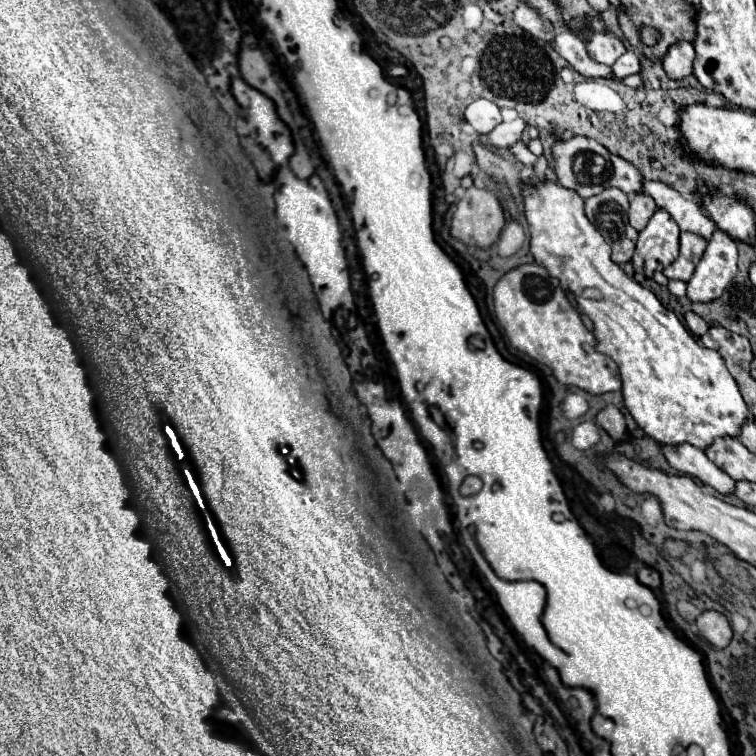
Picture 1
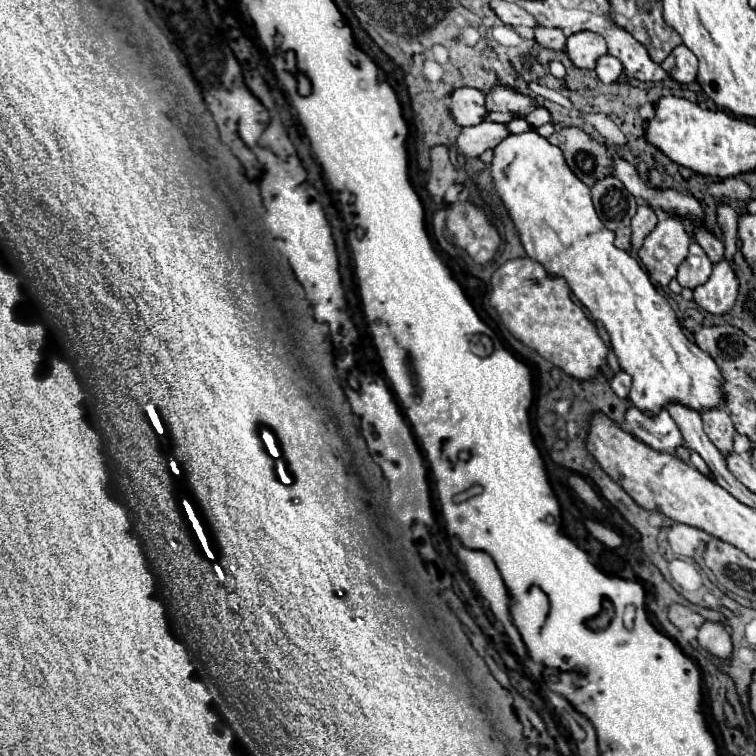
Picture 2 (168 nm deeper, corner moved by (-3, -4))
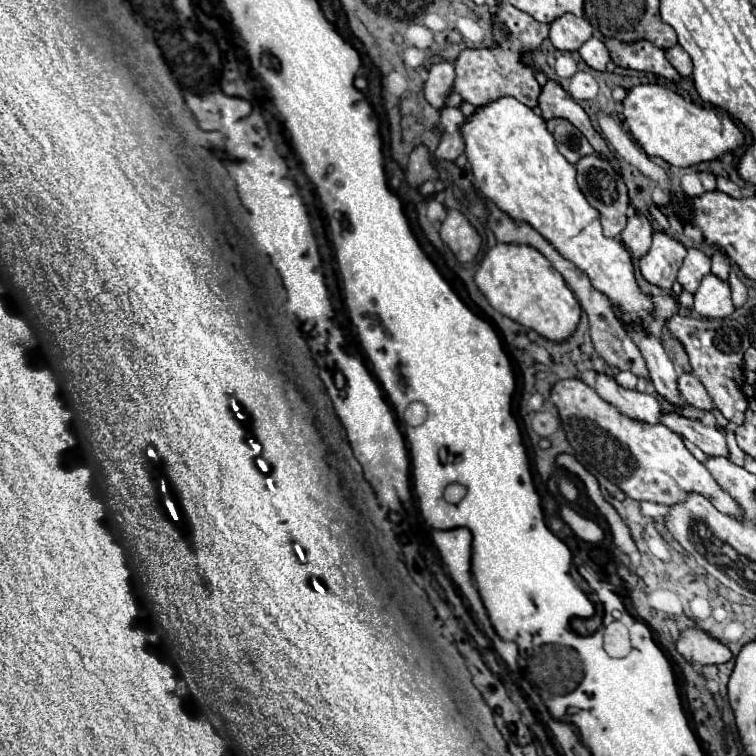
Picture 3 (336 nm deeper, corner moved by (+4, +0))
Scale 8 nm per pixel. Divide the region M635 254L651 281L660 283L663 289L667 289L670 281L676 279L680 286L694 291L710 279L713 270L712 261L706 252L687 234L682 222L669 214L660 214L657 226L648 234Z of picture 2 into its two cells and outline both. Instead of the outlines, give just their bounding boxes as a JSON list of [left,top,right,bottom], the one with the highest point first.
[[635,214,693,289],[676,241,712,291]]

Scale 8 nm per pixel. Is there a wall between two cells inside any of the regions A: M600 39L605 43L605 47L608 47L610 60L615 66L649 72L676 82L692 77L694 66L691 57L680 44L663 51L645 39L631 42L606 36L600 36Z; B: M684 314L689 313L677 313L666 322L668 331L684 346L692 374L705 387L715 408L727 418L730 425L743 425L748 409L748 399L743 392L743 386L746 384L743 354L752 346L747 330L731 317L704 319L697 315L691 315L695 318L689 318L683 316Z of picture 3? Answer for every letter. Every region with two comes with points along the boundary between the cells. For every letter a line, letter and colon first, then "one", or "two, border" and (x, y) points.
A: two, border (664, 51), (664, 55), (670, 65), (683, 79)
B: one

